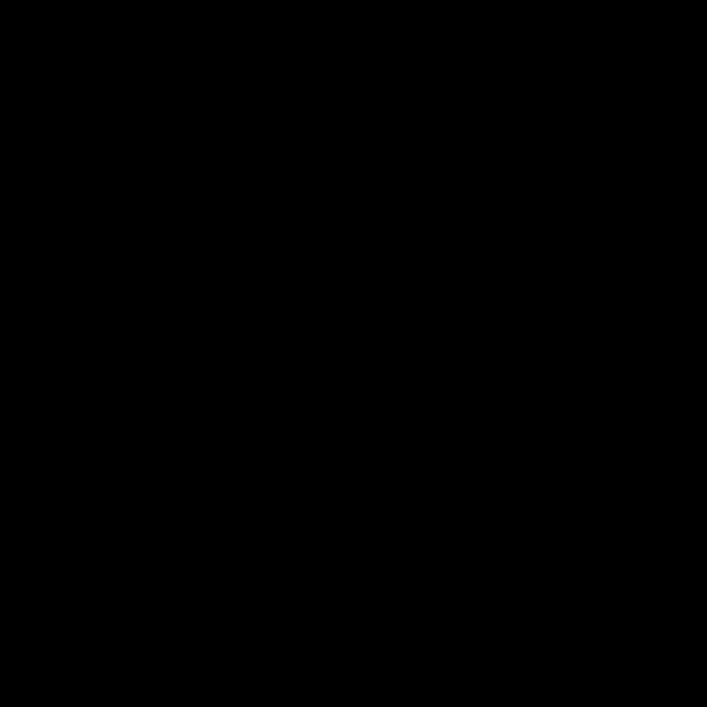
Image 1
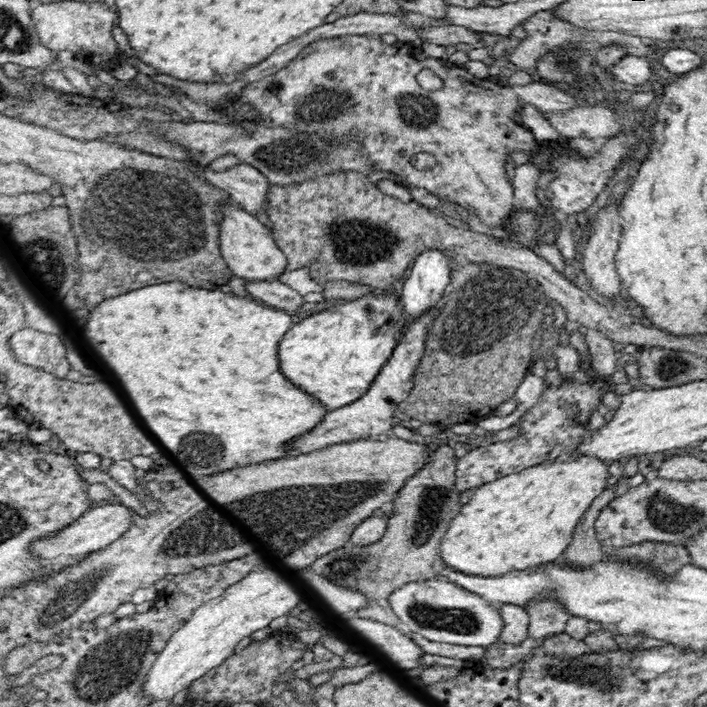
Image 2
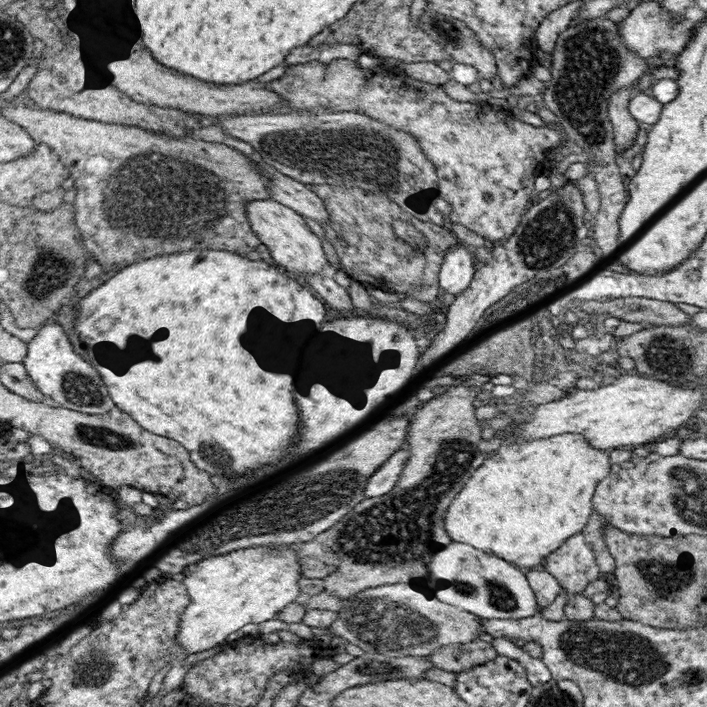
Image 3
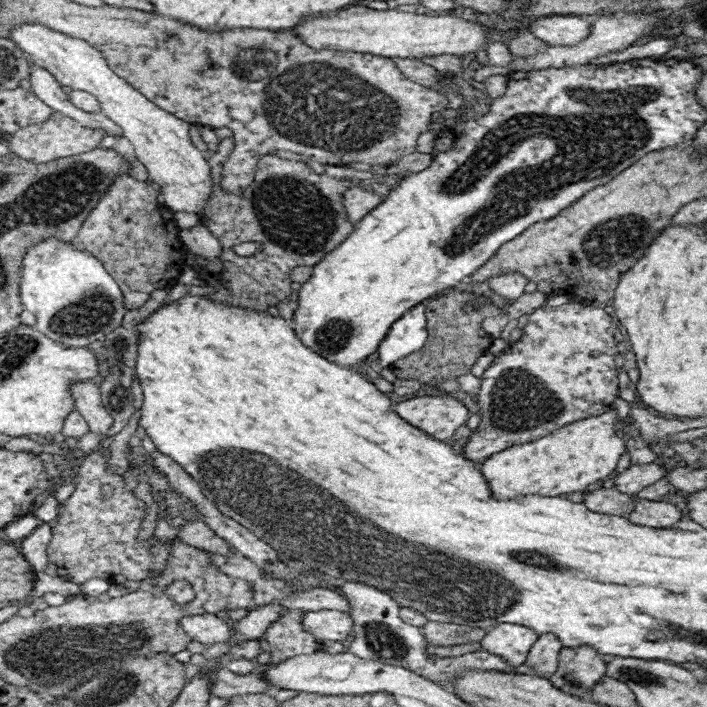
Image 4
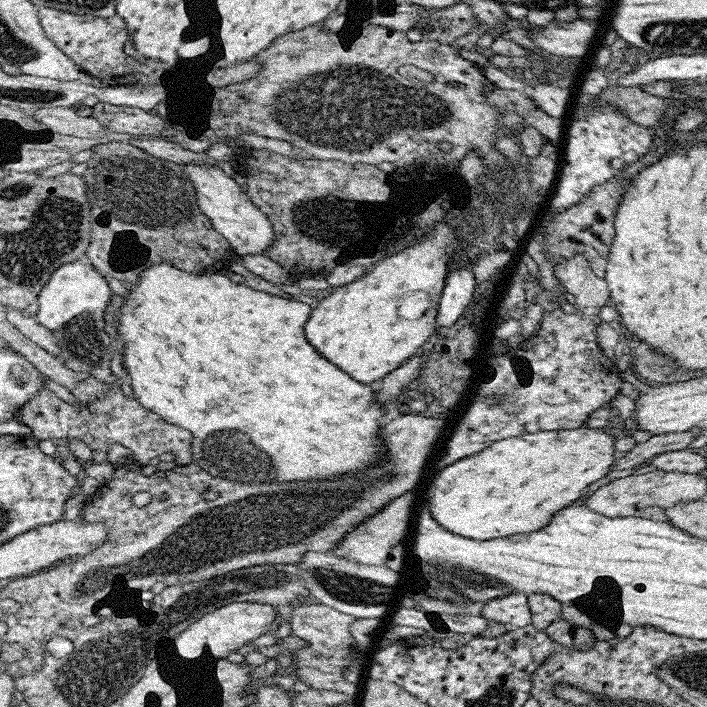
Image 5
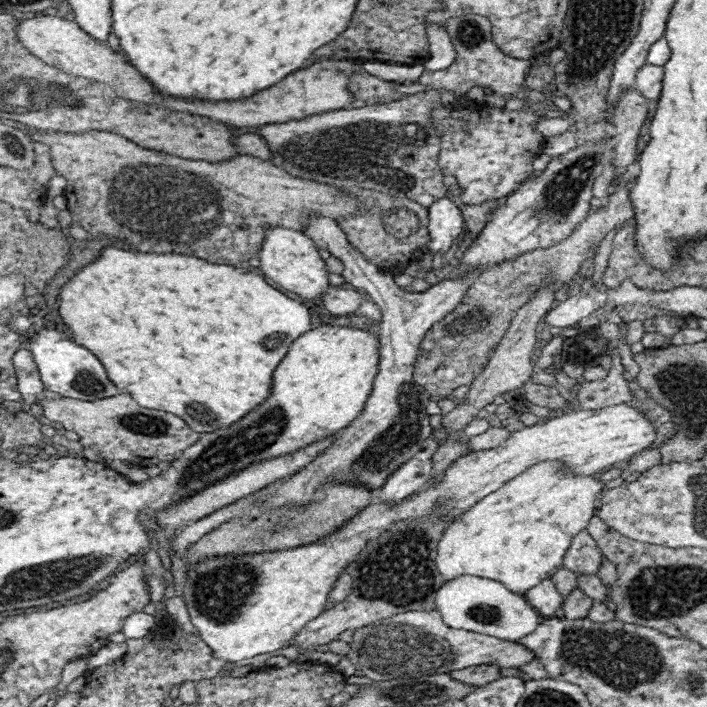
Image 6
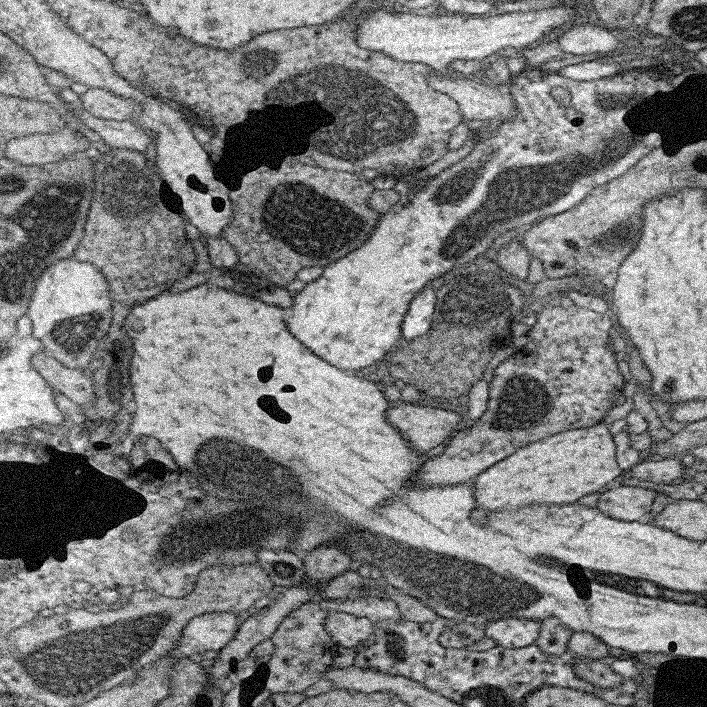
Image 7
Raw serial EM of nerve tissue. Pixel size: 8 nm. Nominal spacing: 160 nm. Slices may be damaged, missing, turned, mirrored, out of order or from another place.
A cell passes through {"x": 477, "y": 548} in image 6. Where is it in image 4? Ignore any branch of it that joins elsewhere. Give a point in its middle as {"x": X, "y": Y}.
{"x": 586, "y": 452}

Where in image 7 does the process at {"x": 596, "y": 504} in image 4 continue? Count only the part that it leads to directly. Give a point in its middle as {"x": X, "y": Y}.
{"x": 625, "y": 503}

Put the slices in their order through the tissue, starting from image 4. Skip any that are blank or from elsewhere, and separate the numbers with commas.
4, 7, 5, 2, 3, 6

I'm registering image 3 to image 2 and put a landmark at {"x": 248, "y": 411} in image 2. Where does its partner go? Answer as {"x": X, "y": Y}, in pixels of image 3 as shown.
{"x": 269, "y": 433}

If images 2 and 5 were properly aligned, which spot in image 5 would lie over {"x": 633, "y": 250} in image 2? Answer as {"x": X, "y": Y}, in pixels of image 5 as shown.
{"x": 618, "y": 245}

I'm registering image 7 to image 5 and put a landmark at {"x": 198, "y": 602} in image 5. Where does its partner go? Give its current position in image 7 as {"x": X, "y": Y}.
{"x": 190, "y": 607}

